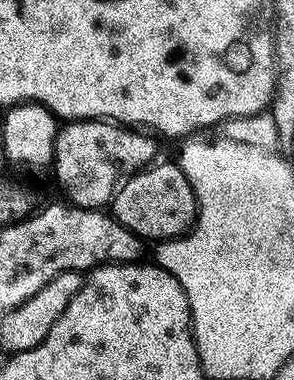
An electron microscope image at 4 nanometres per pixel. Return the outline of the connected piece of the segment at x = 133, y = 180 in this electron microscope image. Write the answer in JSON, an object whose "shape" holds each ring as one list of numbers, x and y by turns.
{"shape":[[156,161,150,167,144,167,142,171,127,176,119,184,119,190,115,192,115,198,109,204,109,211,110,214,121,221,121,225,125,225,134,235,138,235,144,241,177,239,179,236,187,234,197,220,195,191,189,185,189,177,185,177,185,173,180,169,178,162,175,161,171,161,171,163]]}

